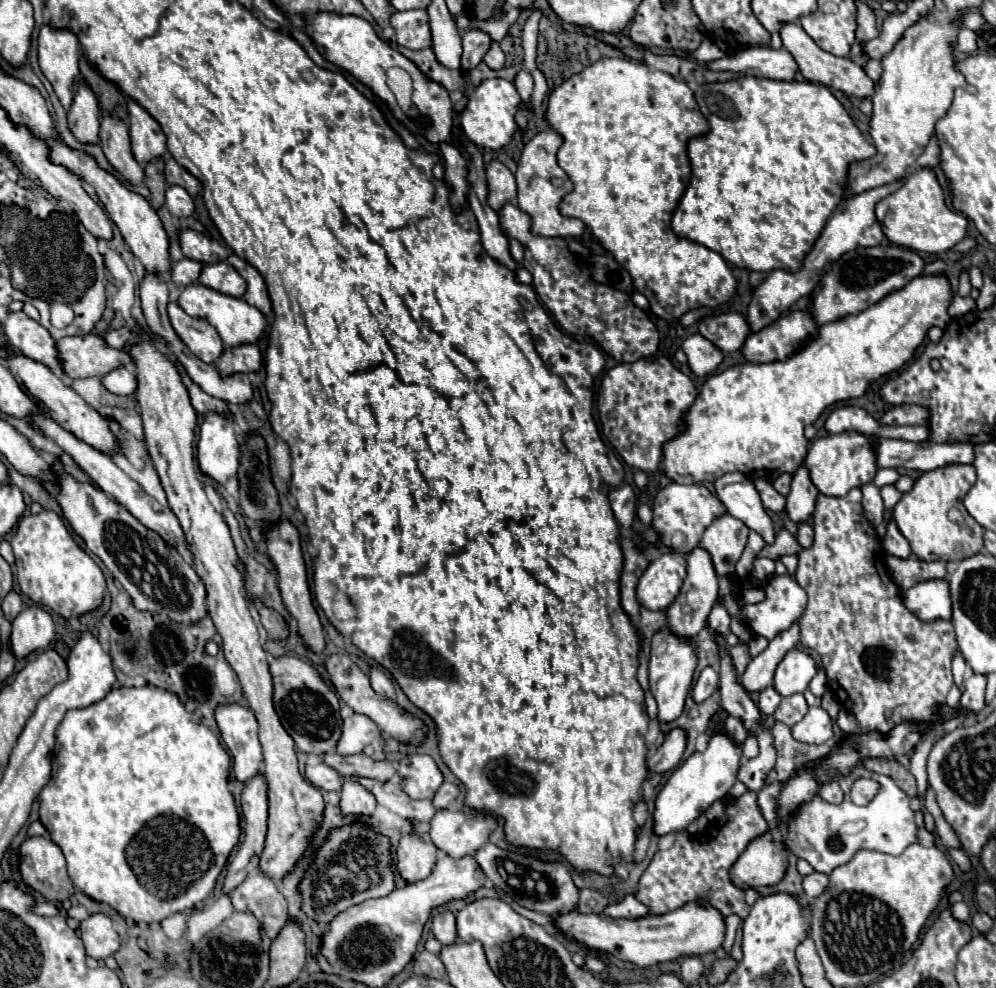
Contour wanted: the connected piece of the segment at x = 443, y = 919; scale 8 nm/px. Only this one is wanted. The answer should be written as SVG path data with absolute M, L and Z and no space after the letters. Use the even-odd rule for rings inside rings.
M442 912L432 918L432 932L434 936L444 944L454 944L458 942L458 932L456 932L456 918L452 912Z

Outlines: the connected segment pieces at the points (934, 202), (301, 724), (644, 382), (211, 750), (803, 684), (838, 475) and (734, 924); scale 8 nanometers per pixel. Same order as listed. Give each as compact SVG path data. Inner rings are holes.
M918 168L916 172L908 174L906 184L900 190L896 190L894 194L886 196L876 204L876 216L882 224L886 238L892 244L928 254L950 250L966 236L966 226L968 226L968 220L962 212L950 210L946 206L944 190L934 170L930 168Z
M296 656L274 658L270 664L270 674L274 680L276 714L284 730L292 736L296 748L318 756L334 752L342 734L342 718L338 712L338 696L334 694L330 684L312 664Z
M642 358L632 364L618 364L602 380L598 396L602 434L628 466L642 472L656 472L662 464L662 446L684 434L684 416L696 396L694 382L666 358Z
M142 686L142 688L114 688L106 698L100 702L66 712L64 720L56 728L56 744L52 758L52 777L50 782L39 793L39 819L44 828L48 830L50 838L28 838L20 846L20 872L28 886L32 886L36 892L40 892L48 902L60 904L62 900L68 900L74 894L74 886L80 888L86 896L104 902L112 906L120 916L130 918L134 922L162 922L166 916L184 912L188 908L198 906L202 900L206 900L214 886L216 878L226 866L228 854L238 844L240 838L240 816L234 806L234 796L228 790L228 774L230 774L230 756L220 744L218 736L210 732L204 724L200 724L192 712L184 708L184 704L178 700L174 692L164 692L164 688L156 686Z
M794 648L778 664L774 676L774 688L776 692L780 692L780 696L804 692L814 674L816 674L816 662L812 660L812 656Z
M842 432L834 436L824 436L812 442L804 466L810 472L814 486L824 496L846 496L852 488L860 488L874 480L876 476L876 456L874 444L868 436L858 432Z
M728 916L726 918L726 938L724 938L724 950L726 952L730 952L730 948L732 948L732 942L734 942L734 934L736 934L736 928L740 926L740 918L738 916Z

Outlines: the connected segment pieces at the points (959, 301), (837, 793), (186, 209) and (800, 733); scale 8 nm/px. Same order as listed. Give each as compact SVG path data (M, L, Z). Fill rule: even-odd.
M954 292L952 300L950 300L950 306L948 306L948 314L950 314L950 318L956 318L956 316L962 316L962 314L974 310L974 308L976 308L976 302L972 300L972 296L960 298L960 296Z
M826 782L826 784L822 784L822 788L820 788L820 796L822 796L824 800L832 802L832 804L840 804L844 794L842 794L842 788L838 786L838 782Z
M170 186L166 190L166 208L170 210L172 216L186 218L186 216L190 216L194 212L194 200L184 188Z
M820 706L808 710L808 714L792 726L792 736L804 744L824 744L832 738L832 720Z

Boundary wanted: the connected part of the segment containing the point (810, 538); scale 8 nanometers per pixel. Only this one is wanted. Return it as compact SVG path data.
M800 524L796 538L798 538L798 542L800 542L802 548L810 548L812 542L814 542L814 530L812 530L812 526L810 524Z

